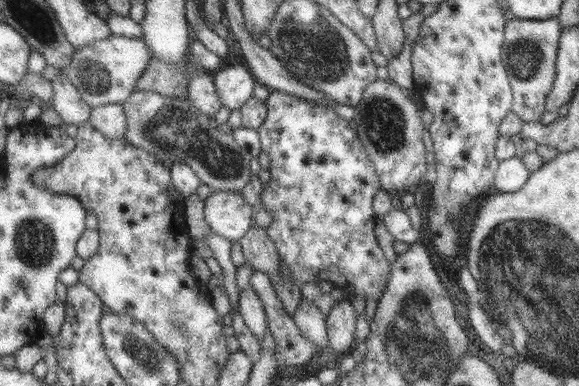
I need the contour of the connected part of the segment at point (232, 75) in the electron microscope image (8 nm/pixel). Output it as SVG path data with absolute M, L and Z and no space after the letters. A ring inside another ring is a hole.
M248 63L227 65L216 76L222 102L232 110L241 110L255 97L259 78Z

